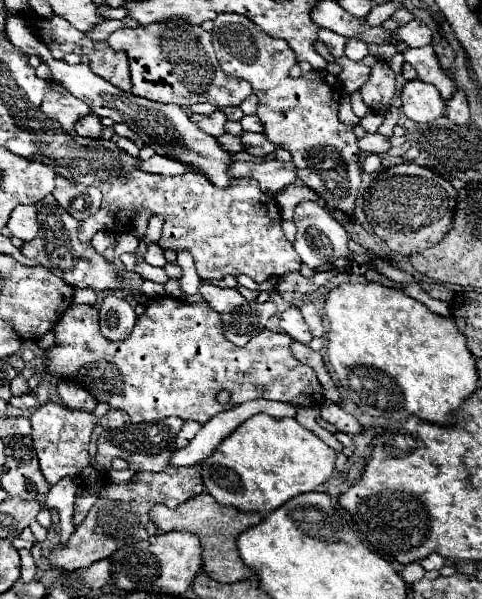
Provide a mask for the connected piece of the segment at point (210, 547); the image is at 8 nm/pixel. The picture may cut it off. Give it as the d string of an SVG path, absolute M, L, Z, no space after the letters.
M200 493L198 497L178 505L176 509L168 509L166 505L154 505L150 511L150 517L154 519L154 523L158 525L160 531L188 531L192 535L196 535L202 543L202 559L204 559L204 571L208 573L208 577L212 577L214 581L220 583L234 583L234 581L242 581L242 579L250 579L254 577L254 569L250 569L238 553L236 547L236 539L242 531L258 525L264 517L260 513L240 513L234 507L226 507L216 503L216 499L208 493Z

